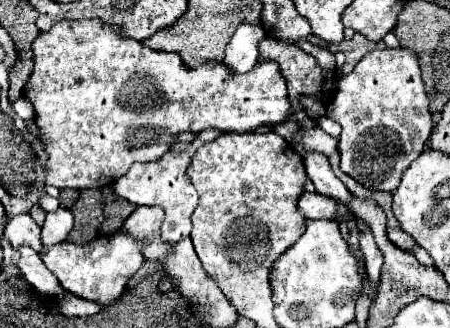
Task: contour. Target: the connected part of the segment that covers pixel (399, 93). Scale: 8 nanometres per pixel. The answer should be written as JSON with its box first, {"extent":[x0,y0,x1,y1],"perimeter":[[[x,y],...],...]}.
{"extent":[326,47,432,193],"perimeter":[[[408,47],[368,51],[352,73],[338,79],[336,97],[328,105],[326,117],[342,125],[342,135],[338,137],[338,151],[342,157],[340,169],[364,187],[392,193],[398,187],[406,167],[424,151],[424,145],[432,133],[432,113],[428,111],[428,95],[420,75],[418,55],[414,55]]]}

